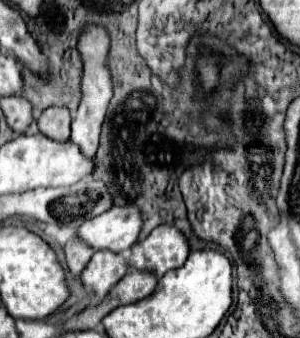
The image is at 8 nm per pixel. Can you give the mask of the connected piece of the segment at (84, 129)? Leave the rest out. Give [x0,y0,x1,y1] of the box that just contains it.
[69,27,113,159]

